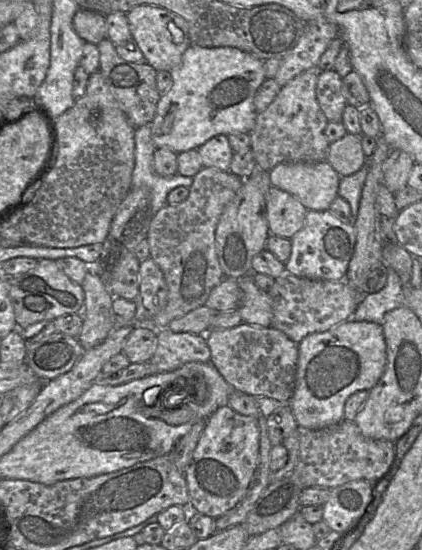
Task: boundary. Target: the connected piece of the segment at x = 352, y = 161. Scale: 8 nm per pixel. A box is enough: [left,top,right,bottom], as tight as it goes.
[326,133,367,177]

